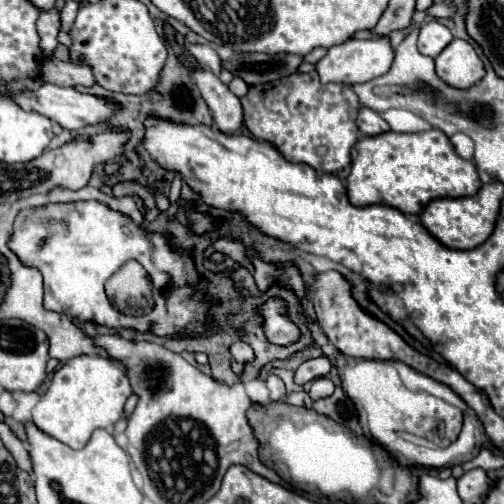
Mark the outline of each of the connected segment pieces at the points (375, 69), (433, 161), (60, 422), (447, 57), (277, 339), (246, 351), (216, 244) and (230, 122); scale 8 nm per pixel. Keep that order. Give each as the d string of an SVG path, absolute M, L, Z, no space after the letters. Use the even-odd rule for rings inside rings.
M388 38L380 40L348 40L346 44L338 44L328 50L328 54L316 64L316 72L320 76L320 82L340 82L340 84L362 84L372 78L378 78L388 72L390 64L394 60L394 50L388 44Z
M436 128L418 134L384 132L378 136L364 136L356 142L354 150L356 158L346 178L348 198L354 206L386 204L416 216L434 198L472 196L482 186L474 162L460 158L448 136Z
M76 356L54 372L48 392L32 410L32 420L52 438L70 448L82 448L96 428L108 428L122 418L130 394L132 388L122 366L102 356Z
M454 38L438 56L436 56L436 74L448 86L456 86L458 90L468 90L484 78L484 64L476 56L474 48Z
M268 300L262 306L262 314L266 316L264 330L268 340L274 344L286 346L300 336L300 330L288 318L284 318L282 312L284 312L284 304L280 300Z
M234 342L230 346L230 354L240 364L246 364L246 362L250 362L254 358L254 352L252 352L252 348L246 342Z
M219 237L213 242L212 247L214 250L229 256L234 262L244 266L251 274L254 273L254 266L247 259L245 248L241 241L229 237Z
M196 70L192 76L196 78L196 86L204 102L212 110L214 126L224 134L234 134L244 120L240 98L236 98L228 86L210 70Z

